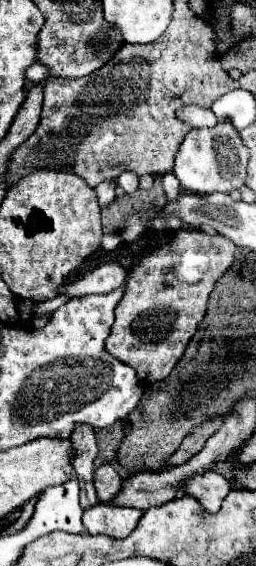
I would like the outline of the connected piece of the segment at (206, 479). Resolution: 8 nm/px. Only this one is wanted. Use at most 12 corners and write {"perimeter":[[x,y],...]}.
{"perimeter":[[218,472],[192,476],[184,492],[218,512],[228,494],[226,476]]}

